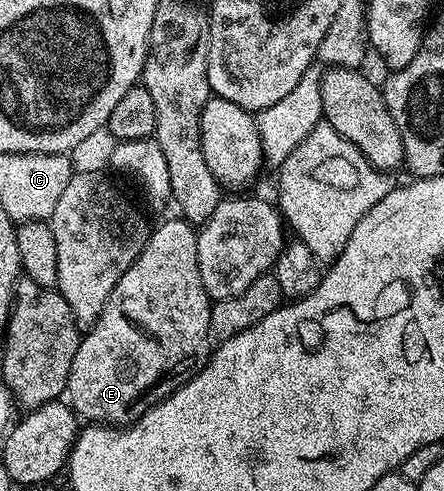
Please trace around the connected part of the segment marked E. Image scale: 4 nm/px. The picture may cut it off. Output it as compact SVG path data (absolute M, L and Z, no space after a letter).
M184 218L166 219L151 230L144 249L132 265L116 281L116 289L108 297L96 322L89 324L90 331L78 340L76 357L68 373L65 394L74 414L94 425L129 425L162 399L168 398L171 389L181 387L191 375L210 359L212 332L210 308L212 300L200 279L197 265L198 231L195 224Z

